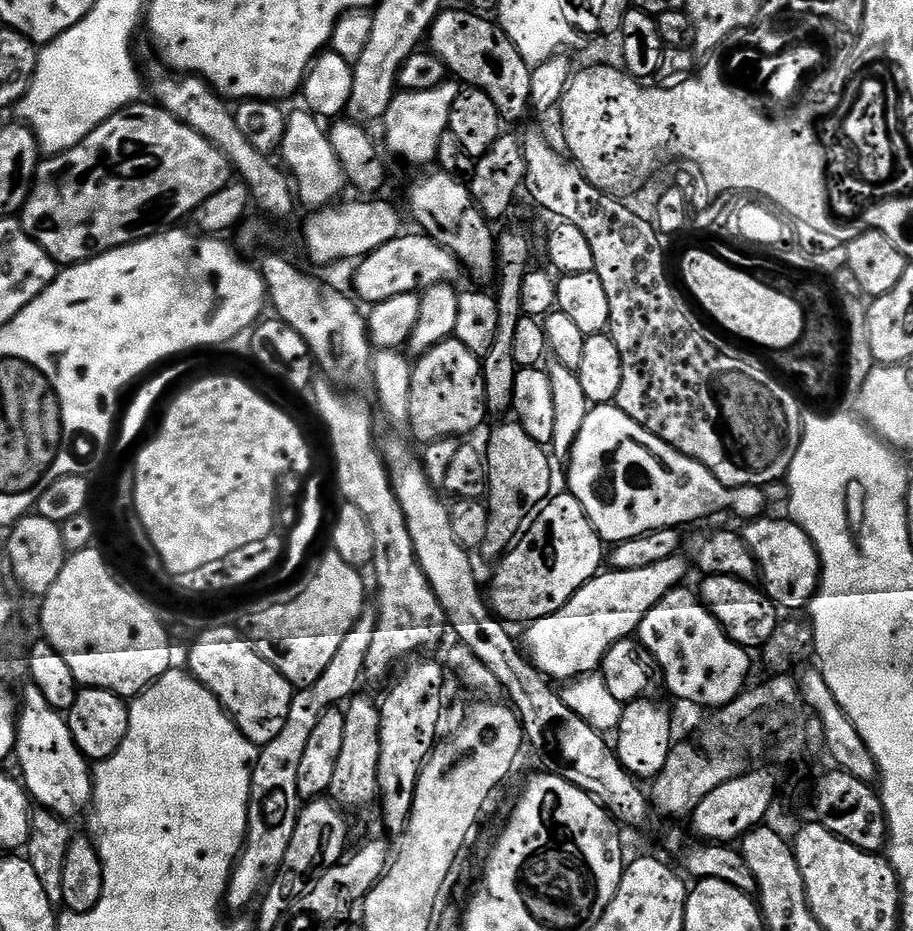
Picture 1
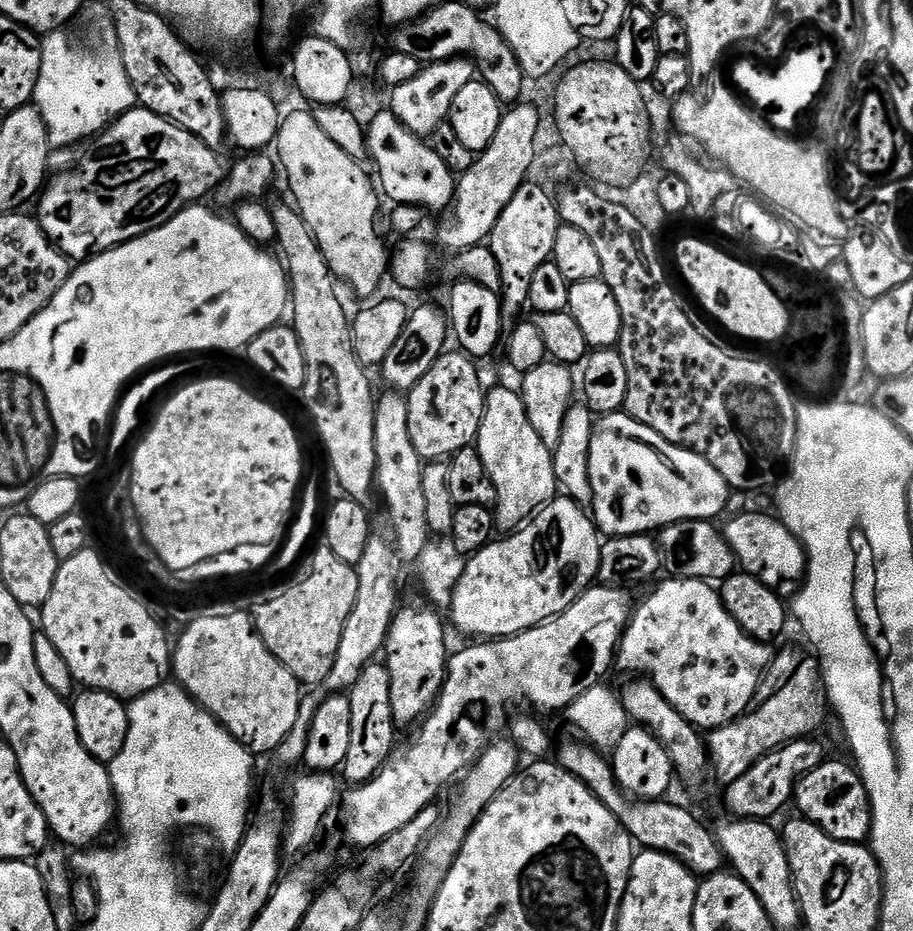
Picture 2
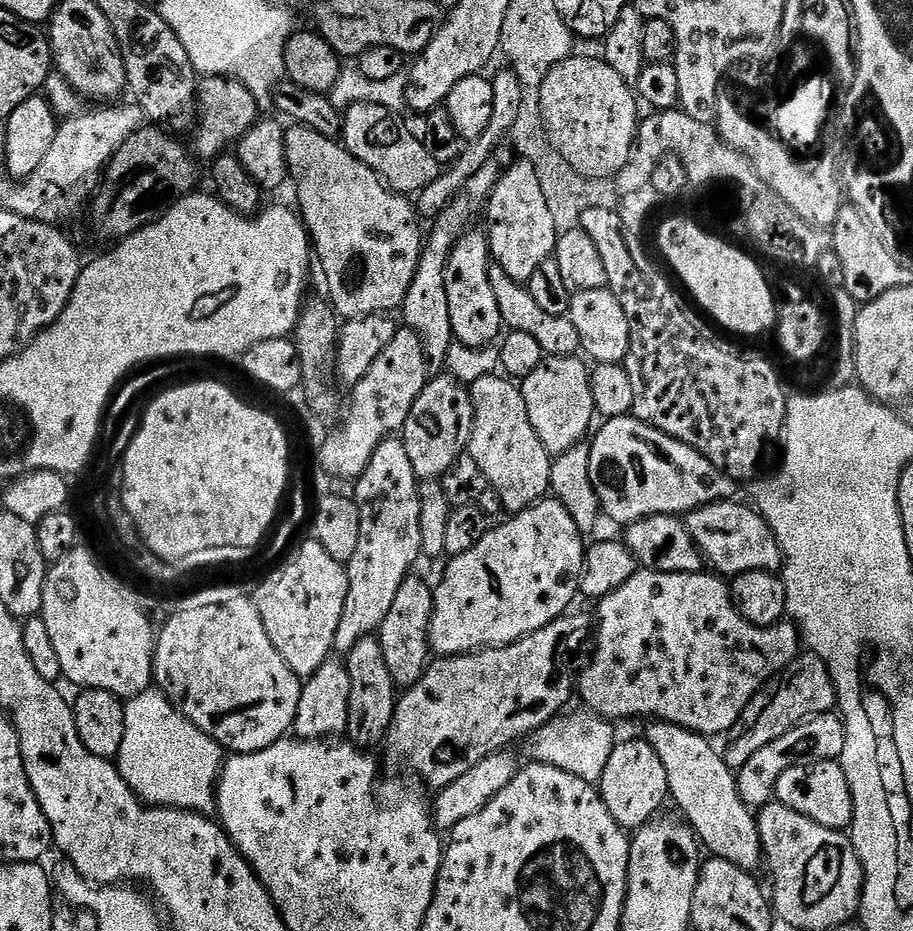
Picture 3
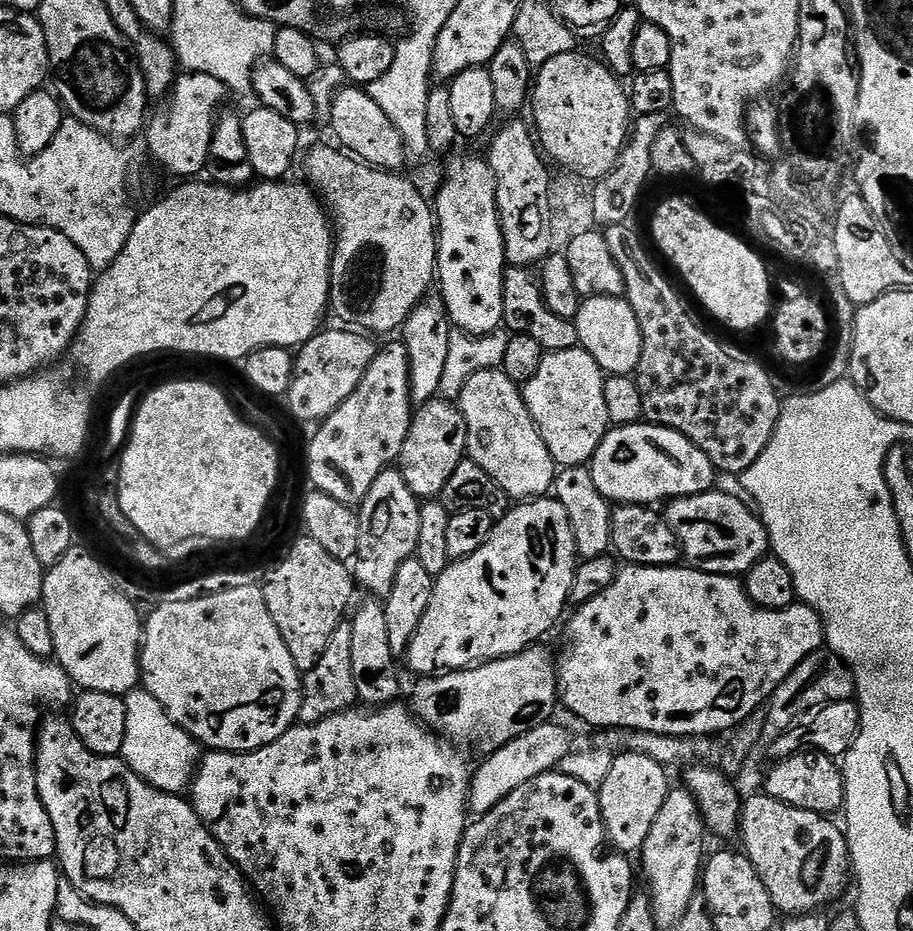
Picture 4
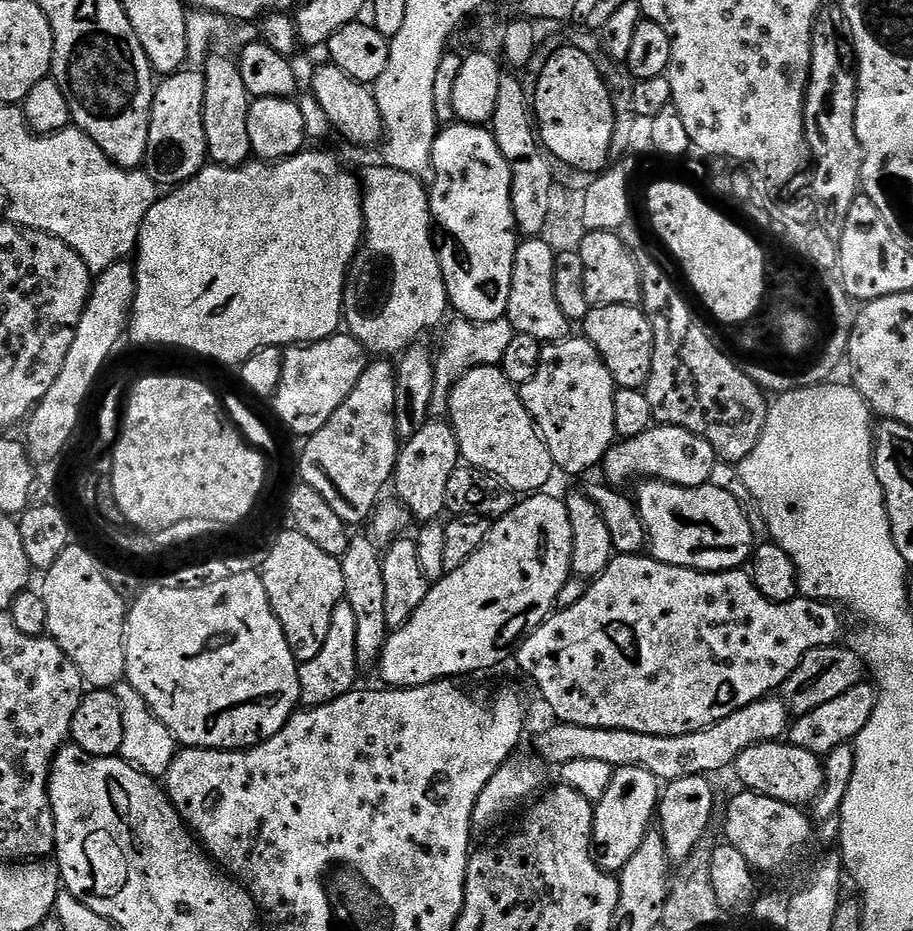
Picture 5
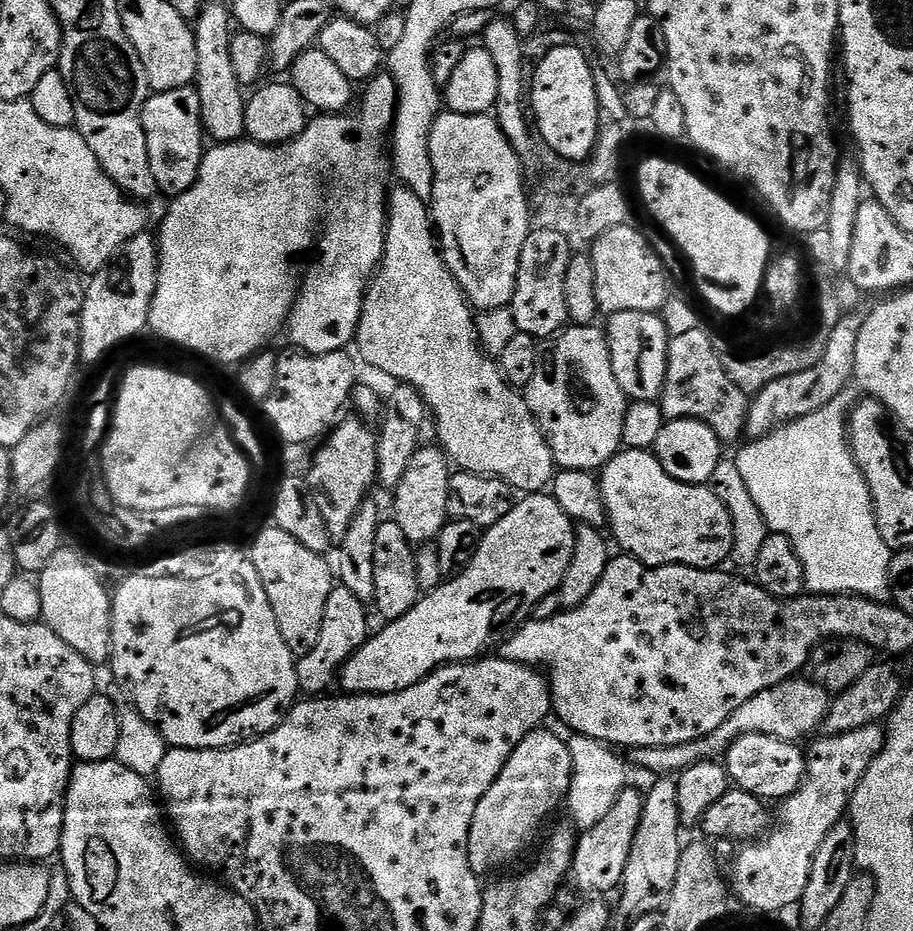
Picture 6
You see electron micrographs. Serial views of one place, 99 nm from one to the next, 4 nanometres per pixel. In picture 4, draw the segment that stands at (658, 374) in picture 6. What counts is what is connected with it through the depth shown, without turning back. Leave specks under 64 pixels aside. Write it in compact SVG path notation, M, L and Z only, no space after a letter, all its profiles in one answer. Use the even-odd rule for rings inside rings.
M586 296L581 299L580 309L574 321L580 339L579 347L584 348L594 362L608 376L632 376L642 358L642 326L624 296Z

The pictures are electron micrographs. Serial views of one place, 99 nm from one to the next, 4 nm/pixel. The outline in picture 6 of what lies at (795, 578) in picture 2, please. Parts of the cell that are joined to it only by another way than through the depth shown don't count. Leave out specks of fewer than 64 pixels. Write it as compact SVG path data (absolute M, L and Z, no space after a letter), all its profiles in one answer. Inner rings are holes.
M624 448L616 453L614 459L604 465L600 472L600 492L603 494L604 508L608 512L607 527L612 528L611 539L620 543L621 553L633 556L646 566L661 568L667 564L685 564L691 568L716 570L723 560L727 561L734 546L734 522L730 510L712 492L711 487L703 484L678 482L666 474L662 462L655 451Z

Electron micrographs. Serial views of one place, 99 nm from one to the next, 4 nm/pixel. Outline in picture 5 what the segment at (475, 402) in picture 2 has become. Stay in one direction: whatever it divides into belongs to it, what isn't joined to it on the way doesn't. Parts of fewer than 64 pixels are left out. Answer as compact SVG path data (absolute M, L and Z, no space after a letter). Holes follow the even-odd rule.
M429 419L418 434L403 441L400 456L396 459L395 499L408 509L408 515L413 521L440 520L446 512L444 503L450 474L454 474L454 470L461 467L461 464L460 443L451 423Z

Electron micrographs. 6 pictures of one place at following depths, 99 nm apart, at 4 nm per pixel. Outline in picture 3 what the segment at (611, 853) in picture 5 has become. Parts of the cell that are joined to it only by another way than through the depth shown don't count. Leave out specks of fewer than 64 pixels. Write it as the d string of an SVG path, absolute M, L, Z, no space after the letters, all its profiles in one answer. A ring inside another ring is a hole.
M644 738L617 743L598 782L598 791L606 802L606 810L610 810L621 828L635 830L644 827L659 813L656 811L663 806L664 800L666 804L669 799L666 770L658 754L654 754L654 746L650 746Z

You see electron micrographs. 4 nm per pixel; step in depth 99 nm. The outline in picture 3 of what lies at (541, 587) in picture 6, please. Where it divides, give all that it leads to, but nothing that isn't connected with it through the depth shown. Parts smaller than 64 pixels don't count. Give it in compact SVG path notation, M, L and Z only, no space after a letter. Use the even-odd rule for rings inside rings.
M545 498L525 512L507 517L505 524L489 527L488 533L466 554L447 562L448 569L435 585L434 614L430 622L428 643L437 657L463 656L477 650L513 644L523 636L542 630L569 611L572 599L580 592L585 567L585 537L574 526L574 518L555 498Z

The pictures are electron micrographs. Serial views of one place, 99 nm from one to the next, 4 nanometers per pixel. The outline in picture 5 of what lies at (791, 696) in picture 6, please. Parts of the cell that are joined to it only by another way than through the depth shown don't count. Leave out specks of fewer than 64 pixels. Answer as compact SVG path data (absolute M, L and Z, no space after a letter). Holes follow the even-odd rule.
M765 698L750 706L742 706L742 710L730 714L730 718L714 722L714 726L677 736L638 734L634 730L610 730L556 722L537 738L536 748L543 756L541 759L548 764L554 763L554 766L591 758L596 762L606 762L614 770L626 766L642 766L661 782L691 776L711 777L712 772L731 769L742 750L755 744L779 741L787 733L790 727L790 708L783 699L776 699Z

